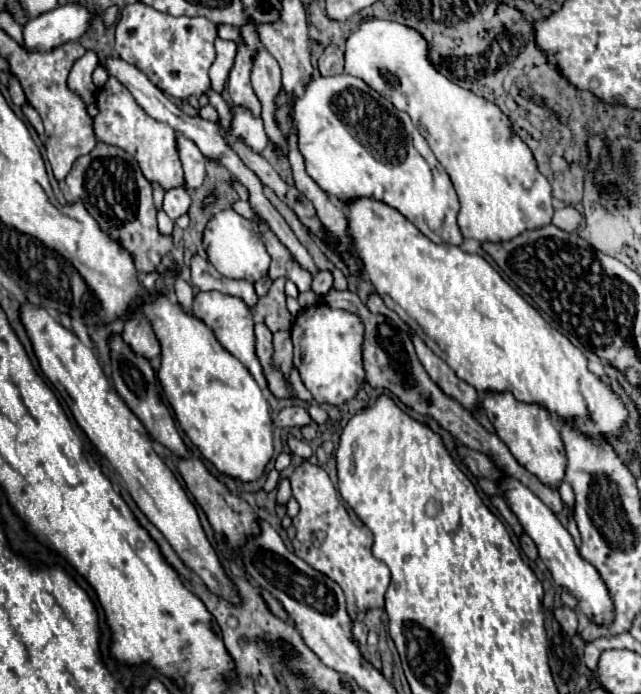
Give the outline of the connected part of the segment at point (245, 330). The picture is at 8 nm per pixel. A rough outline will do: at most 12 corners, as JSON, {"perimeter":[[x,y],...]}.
{"perimeter":[[216,290],[194,296],[192,314],[214,330],[261,389],[252,312]]}

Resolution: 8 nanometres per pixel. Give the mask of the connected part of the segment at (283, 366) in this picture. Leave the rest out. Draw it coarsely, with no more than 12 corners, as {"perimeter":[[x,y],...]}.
{"perimeter":[[290,332],[274,334],[274,364],[288,378],[292,366]]}

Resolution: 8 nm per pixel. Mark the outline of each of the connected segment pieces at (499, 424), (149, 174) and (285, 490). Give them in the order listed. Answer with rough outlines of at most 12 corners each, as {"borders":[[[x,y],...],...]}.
{"borders":[[[484,392],[498,438],[544,484],[566,458],[558,424],[536,402]],[[114,76],[94,134],[138,160],[146,180],[184,186],[174,130],[140,110]],[[280,478],[276,500],[286,504],[292,496],[290,480]]]}

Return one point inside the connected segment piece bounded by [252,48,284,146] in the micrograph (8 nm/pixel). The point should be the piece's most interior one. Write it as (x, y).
(265, 71)

